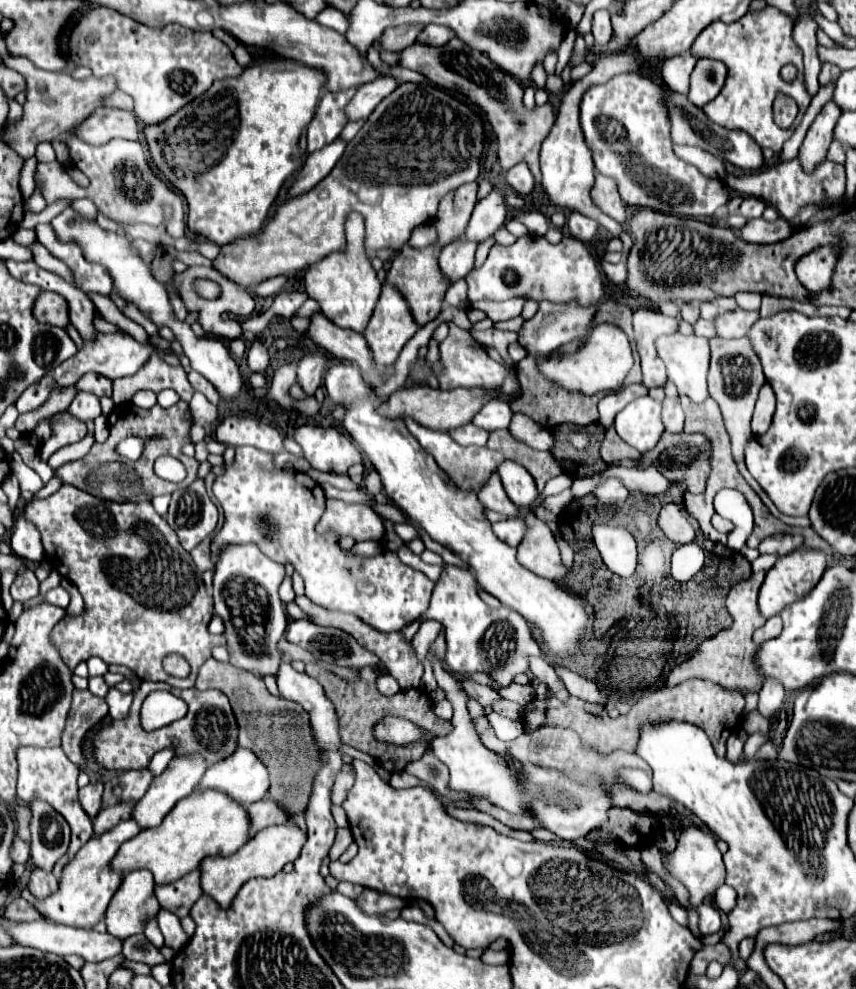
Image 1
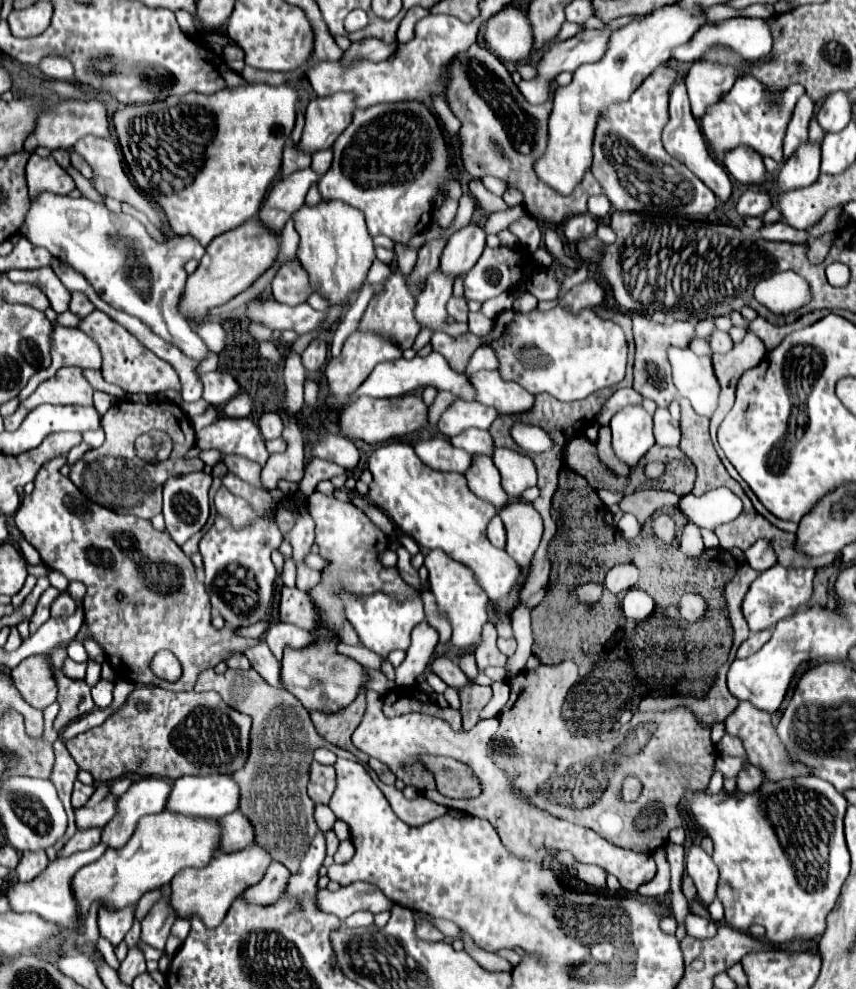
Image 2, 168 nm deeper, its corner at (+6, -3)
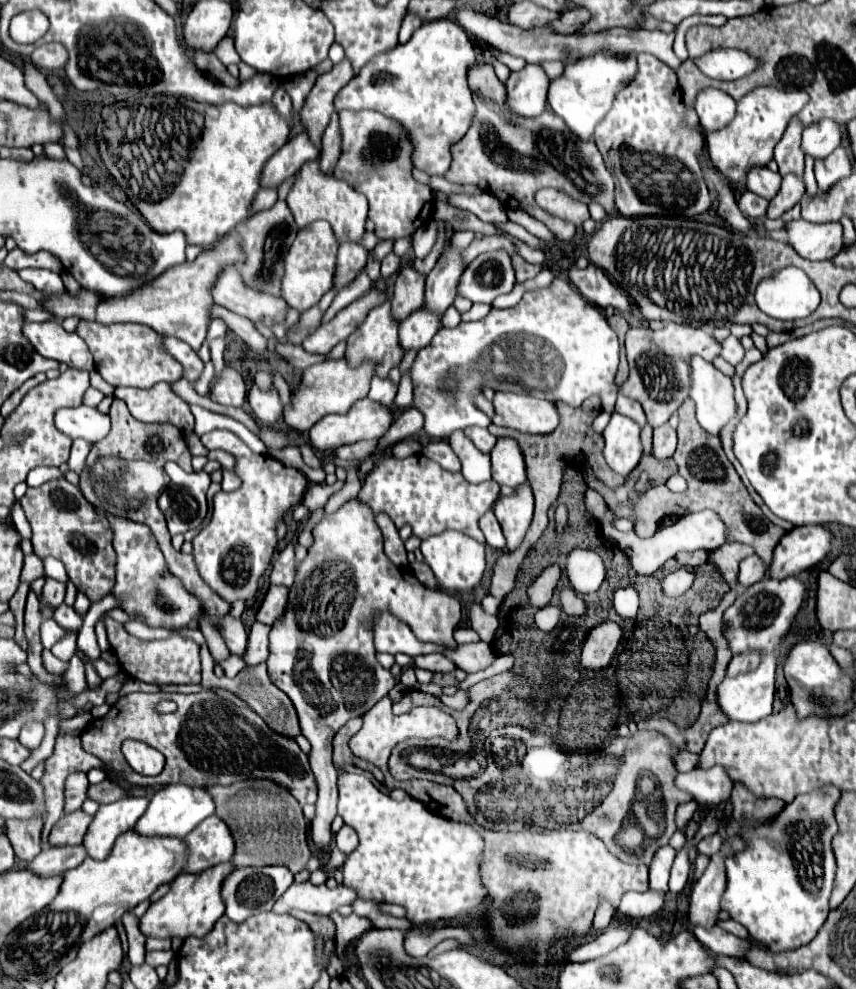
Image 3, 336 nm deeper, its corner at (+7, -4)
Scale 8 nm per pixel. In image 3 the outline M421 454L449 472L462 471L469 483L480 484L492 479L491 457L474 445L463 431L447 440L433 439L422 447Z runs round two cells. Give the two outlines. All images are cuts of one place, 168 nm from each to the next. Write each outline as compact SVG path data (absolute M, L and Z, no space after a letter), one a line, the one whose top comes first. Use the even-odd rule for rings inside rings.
M463 431L447 439L461 463L462 475L469 483L480 484L492 479L491 457L474 445Z
M433 439L422 447L421 454L440 465L449 472L461 471L461 463L457 454L450 447L447 440Z

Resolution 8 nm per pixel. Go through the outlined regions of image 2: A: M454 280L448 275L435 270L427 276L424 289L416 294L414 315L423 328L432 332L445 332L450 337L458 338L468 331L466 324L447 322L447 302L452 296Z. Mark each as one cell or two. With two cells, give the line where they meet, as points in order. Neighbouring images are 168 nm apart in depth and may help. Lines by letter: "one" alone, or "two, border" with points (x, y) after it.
A: one

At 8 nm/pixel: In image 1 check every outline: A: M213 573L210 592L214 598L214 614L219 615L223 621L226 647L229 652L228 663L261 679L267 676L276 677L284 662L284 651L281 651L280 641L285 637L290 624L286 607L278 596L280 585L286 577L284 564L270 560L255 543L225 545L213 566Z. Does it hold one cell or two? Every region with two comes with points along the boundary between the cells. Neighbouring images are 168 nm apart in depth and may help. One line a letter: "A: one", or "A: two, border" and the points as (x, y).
A: one

